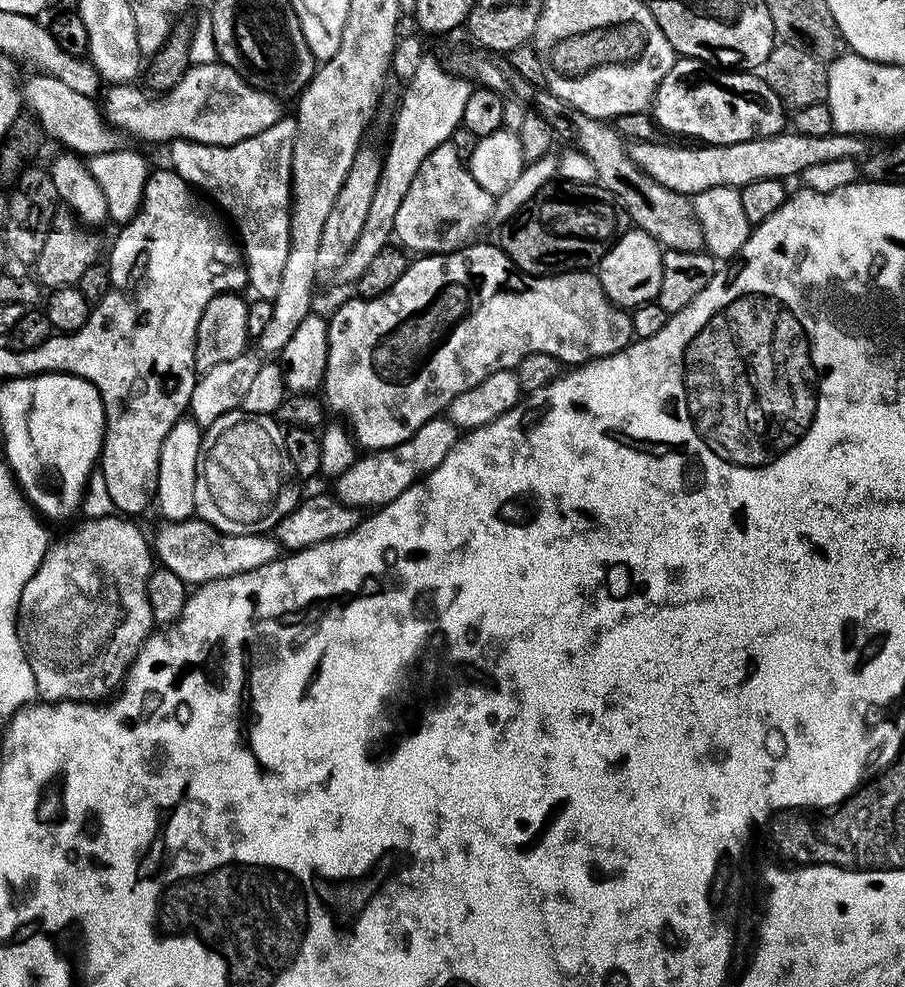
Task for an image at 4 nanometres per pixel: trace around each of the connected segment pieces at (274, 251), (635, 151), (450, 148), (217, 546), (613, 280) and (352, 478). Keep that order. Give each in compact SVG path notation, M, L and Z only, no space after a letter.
M281 118L274 126L262 130L262 134L254 134L254 138L246 138L242 142L230 146L199 144L183 138L171 141L171 171L177 172L185 182L192 185L193 189L211 197L226 213L227 219L231 221L234 228L234 223L236 223L235 231L238 233L239 243L242 245L244 263L248 266L248 288L256 291L255 295L261 300L273 300L278 294L278 285L282 282L282 269L286 267L286 254L290 254L292 147L295 137L295 119Z
M785 130L774 136L737 144L705 143L703 146L696 146L700 148L683 148L680 145L683 143L672 143L676 144L655 144L652 140L644 140L641 144L631 145L630 159L647 176L654 178L654 182L689 198L714 186L742 189L750 182L758 182L762 178L787 181L788 176L799 177L810 170L810 166L819 166L822 162L838 162L838 158L859 161L869 151L869 141L865 137L833 131L822 137L814 137L811 134Z
M452 143L438 146L422 162L418 174L414 174L414 182L410 182L410 190L406 190L406 198L402 198L402 206L398 206L398 214L394 217L394 236L409 253L435 254L437 252L456 252L473 239L472 236L484 223L494 216L494 198L468 173L468 166L461 160L458 150Z
M174 520L161 523L161 528L154 536L154 556L163 567L169 568L187 586L199 586L208 580L226 578L234 574L242 574L246 570L258 570L258 566L266 566L279 560L282 549L272 534L246 534L231 536L219 532L204 520Z
M629 227L612 249L600 259L598 275L600 285L612 302L619 308L631 310L639 304L651 304L655 301L658 290L662 286L662 258L665 249L650 234L642 229Z
M446 418L426 422L426 426L422 426L422 430L418 430L418 434L414 434L406 442L393 448L368 452L353 460L346 471L335 477L334 494L343 504L361 510L375 510L382 504L389 504L391 500L398 498L398 494L402 494L416 481L433 472L442 462L442 458L450 454L457 439L458 429Z

